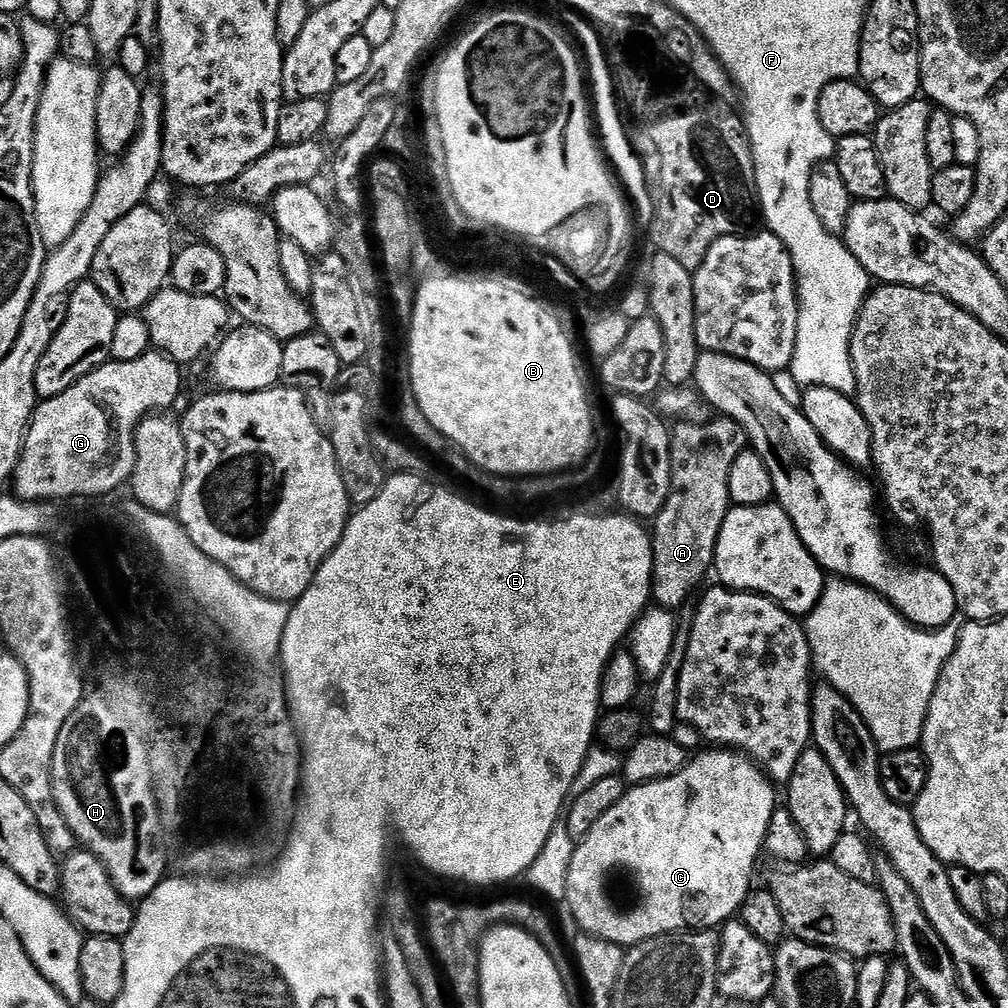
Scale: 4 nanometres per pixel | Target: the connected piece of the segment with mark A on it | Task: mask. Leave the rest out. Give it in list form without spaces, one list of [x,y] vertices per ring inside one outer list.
[[[713,415],[713,420],[704,420],[701,424],[695,424],[697,421],[692,418],[685,419],[677,428],[671,429],[672,449],[670,450],[670,462],[672,463],[672,489],[666,498],[666,506],[662,506],[662,510],[656,516],[655,520],[650,524],[650,535],[652,538],[652,600],[661,608],[669,610],[680,610],[680,607],[688,600],[688,595],[699,586],[704,580],[707,572],[711,573],[714,568],[716,558],[716,543],[718,542],[718,534],[722,530],[722,522],[726,518],[730,507],[728,499],[728,474],[730,466],[734,464],[734,458],[742,451],[742,444],[736,441],[736,435],[739,437],[742,430],[736,425],[735,419],[731,416]]]

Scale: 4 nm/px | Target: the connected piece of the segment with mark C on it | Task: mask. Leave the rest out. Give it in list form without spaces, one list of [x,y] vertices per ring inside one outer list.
[[[712,746],[707,750],[709,752],[697,751],[685,764],[684,769],[670,778],[649,780],[646,784],[629,787],[623,798],[614,806],[610,806],[610,810],[606,810],[606,814],[602,814],[602,818],[598,818],[598,822],[594,822],[594,826],[587,832],[584,839],[577,843],[576,853],[570,862],[566,905],[568,904],[573,918],[584,927],[581,929],[587,935],[610,940],[621,946],[631,946],[641,944],[643,940],[649,940],[667,932],[678,932],[693,928],[715,929],[739,913],[746,894],[753,887],[752,871],[756,868],[756,859],[762,856],[770,818],[778,807],[777,789],[772,781],[764,775],[763,770],[752,763],[743,751],[729,750],[719,746]]]

